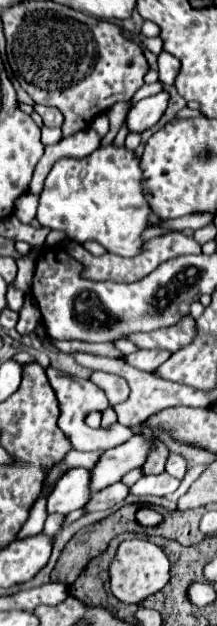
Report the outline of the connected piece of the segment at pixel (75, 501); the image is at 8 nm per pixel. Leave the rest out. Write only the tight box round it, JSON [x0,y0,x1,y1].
[46,467,90,515]

